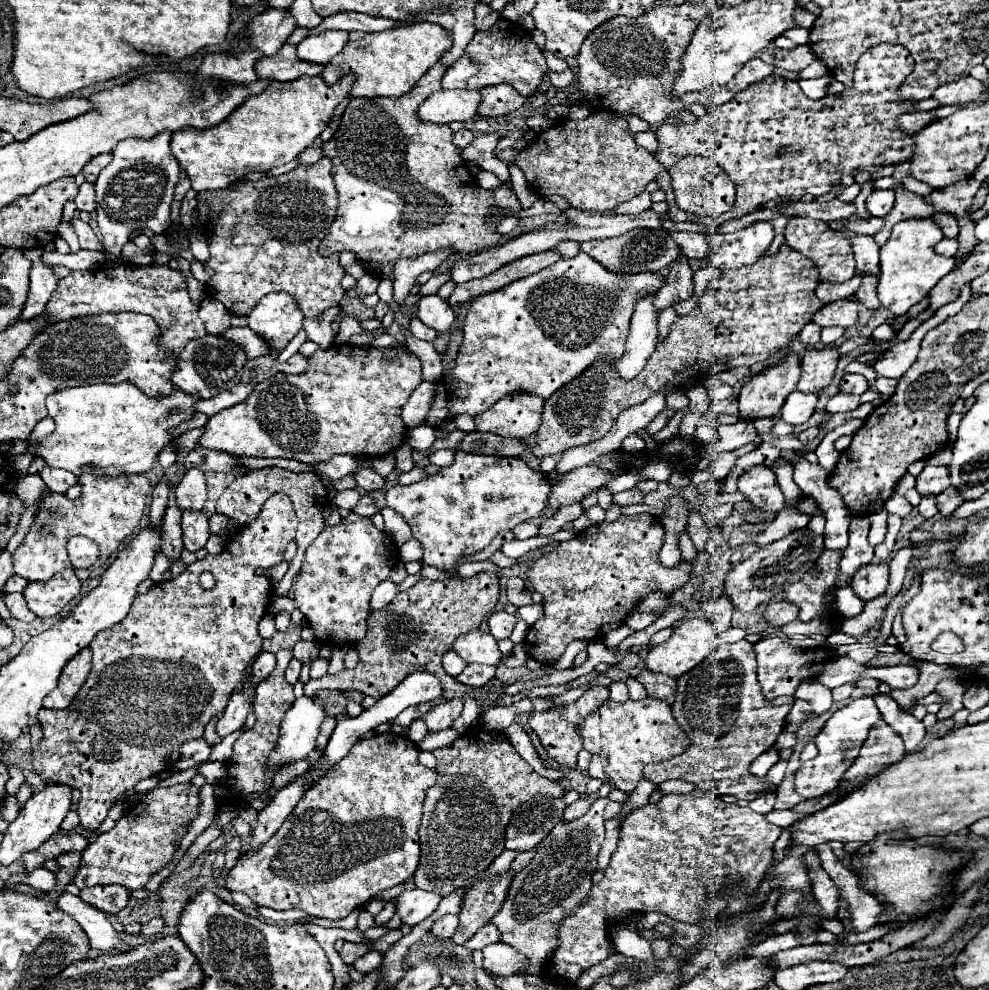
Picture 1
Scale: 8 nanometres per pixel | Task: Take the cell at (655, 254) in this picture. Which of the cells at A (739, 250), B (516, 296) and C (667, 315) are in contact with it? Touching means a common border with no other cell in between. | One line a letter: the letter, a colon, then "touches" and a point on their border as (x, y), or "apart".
A: apart
B: touches (613, 270)
C: apart

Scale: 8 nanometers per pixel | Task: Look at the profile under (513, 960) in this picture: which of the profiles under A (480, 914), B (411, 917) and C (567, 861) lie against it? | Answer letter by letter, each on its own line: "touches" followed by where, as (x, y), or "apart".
A: apart
B: apart
C: touches (518, 952)

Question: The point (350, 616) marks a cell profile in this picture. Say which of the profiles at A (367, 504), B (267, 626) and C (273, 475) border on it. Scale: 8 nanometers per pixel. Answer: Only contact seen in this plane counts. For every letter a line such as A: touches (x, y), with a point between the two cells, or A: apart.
A: touches (361, 514)
B: apart
C: touches (308, 547)

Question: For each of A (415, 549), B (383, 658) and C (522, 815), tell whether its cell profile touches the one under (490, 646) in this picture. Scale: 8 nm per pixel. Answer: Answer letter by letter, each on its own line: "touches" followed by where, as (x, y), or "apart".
A: apart
B: touches (461, 634)
C: apart

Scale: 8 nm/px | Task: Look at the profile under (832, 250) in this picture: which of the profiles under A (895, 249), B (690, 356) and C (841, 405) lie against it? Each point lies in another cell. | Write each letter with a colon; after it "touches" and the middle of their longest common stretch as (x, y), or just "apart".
A: apart
B: touches (806, 258)
C: apart

